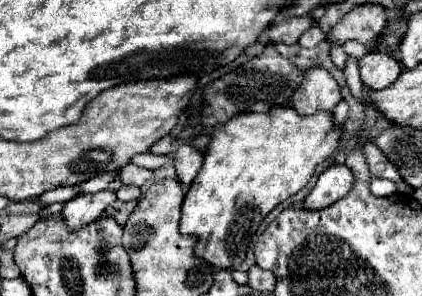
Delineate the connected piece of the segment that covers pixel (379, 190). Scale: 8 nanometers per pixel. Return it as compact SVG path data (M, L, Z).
M371 178L369 182L369 190L375 196L391 196L395 192L395 184L391 180L383 180L383 178Z

